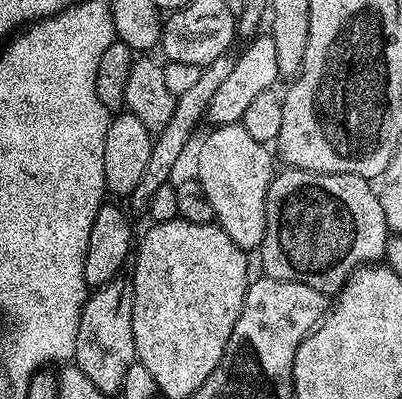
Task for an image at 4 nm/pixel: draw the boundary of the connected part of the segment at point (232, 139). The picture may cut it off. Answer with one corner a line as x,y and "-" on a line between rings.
240,123
214,126
212,130
197,151
195,178
211,201
217,226
224,229
233,244
249,253
252,247
253,250
260,248
265,236
267,189
275,174
273,159
269,156
270,148
255,141
255,137
251,137
251,133
247,133

